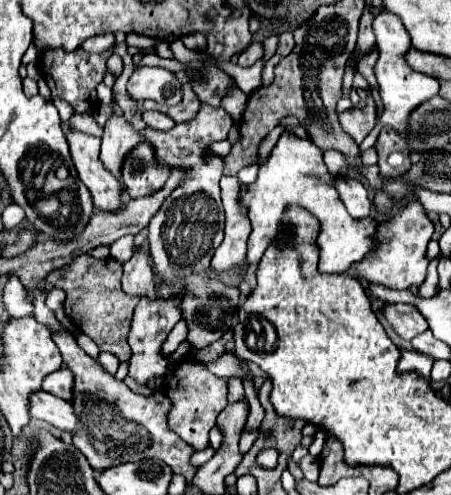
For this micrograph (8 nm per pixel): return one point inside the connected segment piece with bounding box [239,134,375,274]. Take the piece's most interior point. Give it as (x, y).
(295, 175)

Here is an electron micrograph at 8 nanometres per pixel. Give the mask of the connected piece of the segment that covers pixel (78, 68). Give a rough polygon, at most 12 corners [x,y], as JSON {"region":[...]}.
{"region":[[47,50],[39,56],[51,96],[79,114],[97,106],[103,54]]}

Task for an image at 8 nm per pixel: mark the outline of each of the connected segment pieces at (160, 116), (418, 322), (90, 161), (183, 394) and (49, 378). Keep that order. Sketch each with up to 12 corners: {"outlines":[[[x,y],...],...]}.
{"outlines":[[[143,112],[143,122],[155,130],[171,130],[175,122],[163,112]],[[385,304],[381,316],[403,338],[427,330],[413,304]],[[69,130],[77,174],[95,206],[117,210],[123,184],[99,162],[101,138]],[[195,358],[163,376],[169,428],[197,450],[227,404],[227,380]],[[59,368],[43,378],[43,390],[71,400],[71,370]]]}

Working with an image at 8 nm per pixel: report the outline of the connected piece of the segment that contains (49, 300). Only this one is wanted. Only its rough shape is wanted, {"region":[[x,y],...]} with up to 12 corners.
{"region":[[51,290],[45,306],[51,310],[61,308],[66,295],[63,290]]}

